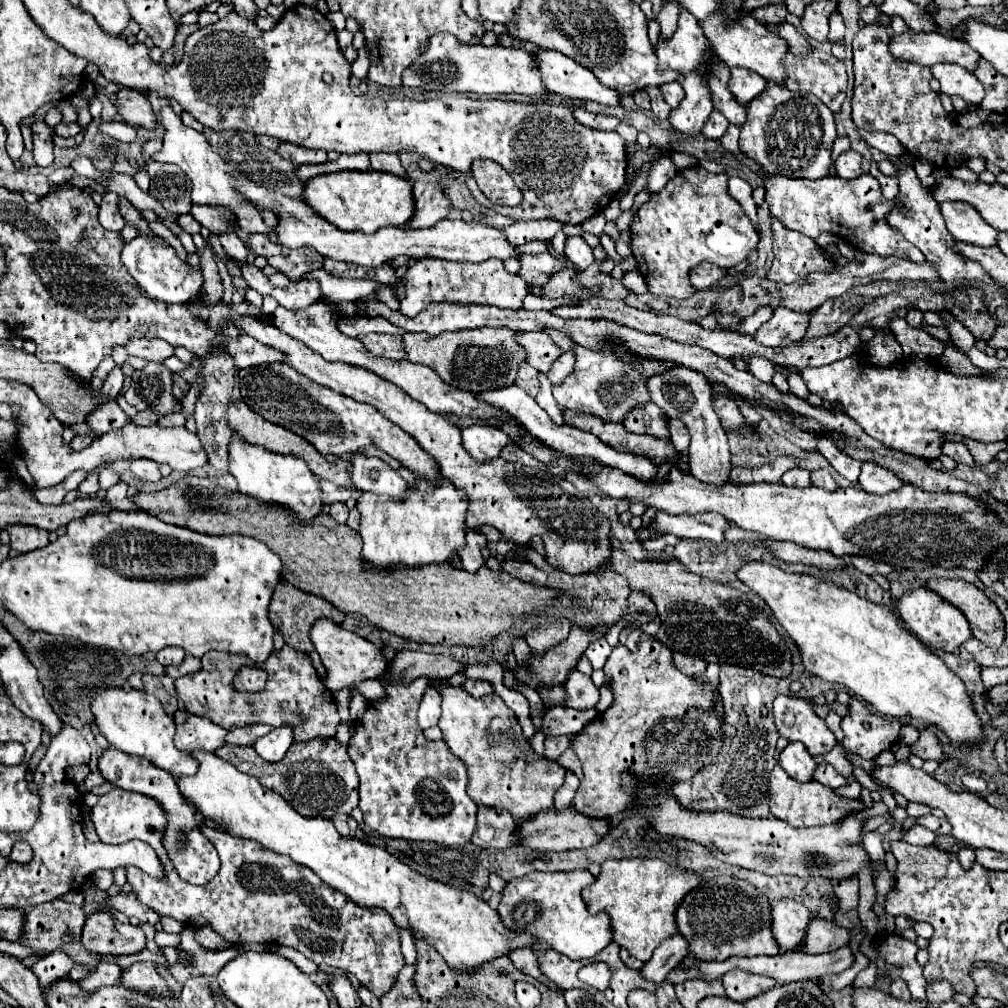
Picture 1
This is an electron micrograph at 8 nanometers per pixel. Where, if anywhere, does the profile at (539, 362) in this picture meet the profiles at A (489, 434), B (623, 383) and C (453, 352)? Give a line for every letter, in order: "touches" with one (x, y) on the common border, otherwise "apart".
A: apart
B: touches (554, 341)
C: touches (520, 346)

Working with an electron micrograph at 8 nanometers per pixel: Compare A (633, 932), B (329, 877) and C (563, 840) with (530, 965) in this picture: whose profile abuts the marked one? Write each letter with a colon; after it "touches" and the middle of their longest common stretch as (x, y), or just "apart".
A: apart
B: touches (519, 948)
C: apart

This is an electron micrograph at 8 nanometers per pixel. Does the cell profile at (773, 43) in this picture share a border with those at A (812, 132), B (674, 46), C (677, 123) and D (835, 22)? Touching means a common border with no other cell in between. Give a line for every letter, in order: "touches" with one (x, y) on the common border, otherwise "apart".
A: touches (775, 83)
B: touches (703, 32)
C: touches (713, 50)
D: apart

